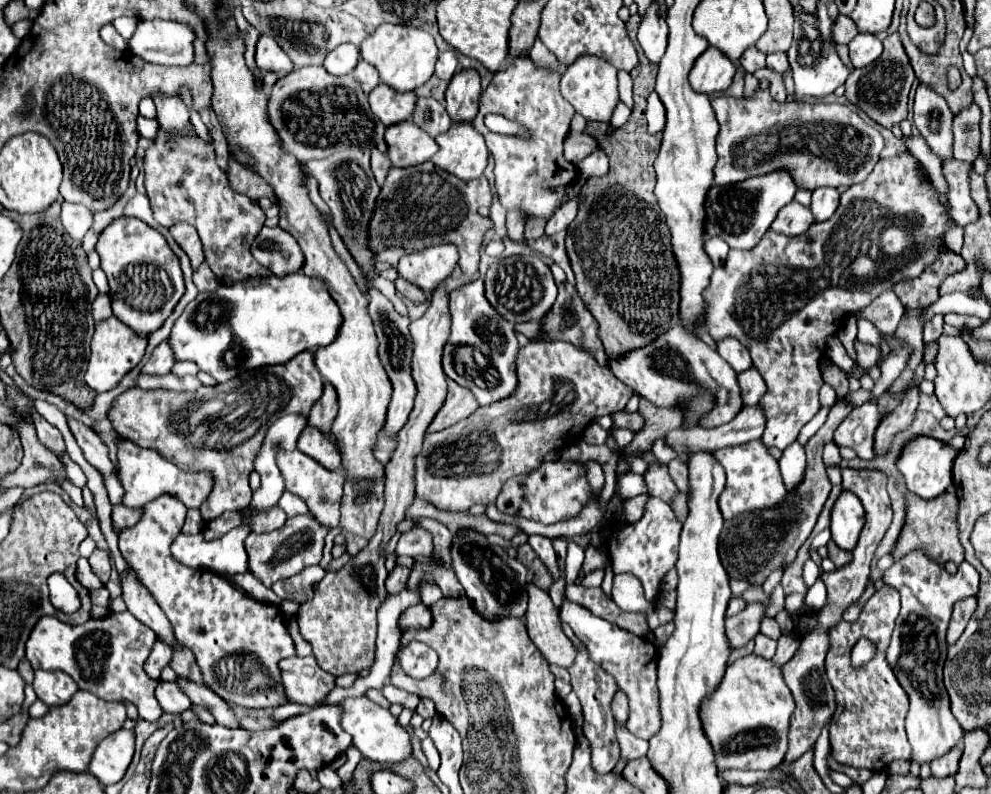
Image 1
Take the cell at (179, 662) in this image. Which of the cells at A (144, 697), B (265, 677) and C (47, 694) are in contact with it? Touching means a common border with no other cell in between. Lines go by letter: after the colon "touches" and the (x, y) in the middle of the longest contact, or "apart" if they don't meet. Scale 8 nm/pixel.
A: apart
B: touches (196, 661)
C: apart

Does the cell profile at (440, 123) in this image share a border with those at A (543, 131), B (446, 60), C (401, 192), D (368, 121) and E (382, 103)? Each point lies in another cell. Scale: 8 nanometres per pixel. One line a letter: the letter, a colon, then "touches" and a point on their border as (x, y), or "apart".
A: apart
B: apart
C: apart
D: apart
E: touches (414, 108)

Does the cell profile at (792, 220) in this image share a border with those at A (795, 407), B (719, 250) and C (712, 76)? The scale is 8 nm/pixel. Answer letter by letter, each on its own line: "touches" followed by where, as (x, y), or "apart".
A: touches (792, 236)
B: apart
C: apart

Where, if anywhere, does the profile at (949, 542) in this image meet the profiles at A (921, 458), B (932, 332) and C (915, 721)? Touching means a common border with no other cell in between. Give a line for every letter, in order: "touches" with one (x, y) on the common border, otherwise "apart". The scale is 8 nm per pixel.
A: touches (925, 498)
B: apart
C: touches (925, 553)

